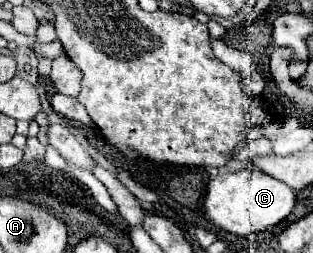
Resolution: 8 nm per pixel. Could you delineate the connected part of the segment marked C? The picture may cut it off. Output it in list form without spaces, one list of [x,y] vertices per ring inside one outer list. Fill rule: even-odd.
[[[244,168],[238,172],[218,174],[208,180],[204,204],[202,204],[202,218],[230,234],[246,236],[252,232],[262,232],[280,220],[284,220],[294,208],[294,190],[284,182],[266,176],[266,172],[258,168]]]

